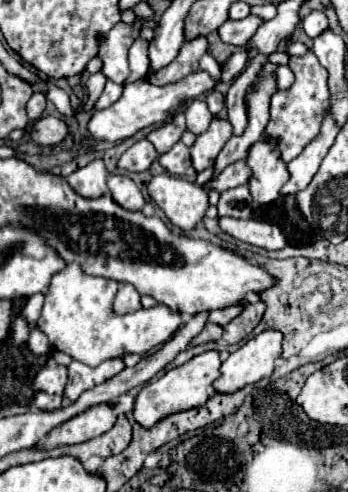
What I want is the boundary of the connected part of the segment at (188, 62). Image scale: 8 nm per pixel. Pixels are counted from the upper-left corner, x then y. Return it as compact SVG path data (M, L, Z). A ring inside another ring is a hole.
M198 37L190 43L184 43L178 57L164 69L160 69L156 75L150 75L148 79L156 85L166 85L166 83L174 83L180 81L182 77L194 73L198 69L198 59L206 53L208 41L206 37Z

